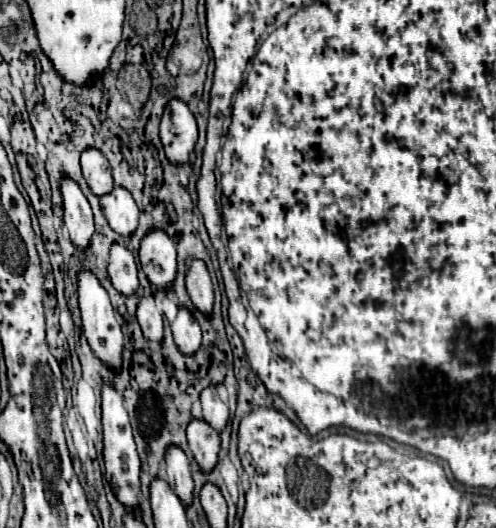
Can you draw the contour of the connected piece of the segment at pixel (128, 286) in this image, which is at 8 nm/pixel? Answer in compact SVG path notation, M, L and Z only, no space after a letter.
M113 244L107 272L109 272L113 288L119 294L131 296L131 294L137 292L137 288L139 288L137 266L135 266L135 260L133 260L131 252L123 244Z

